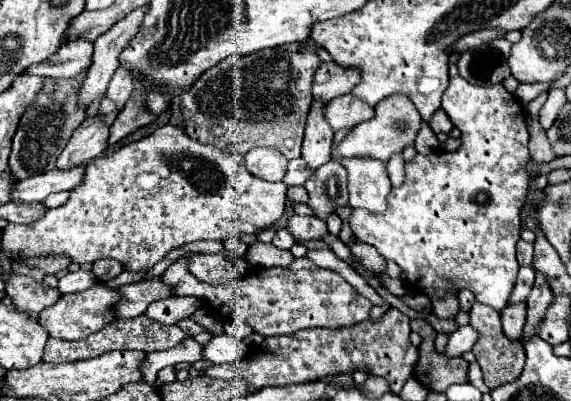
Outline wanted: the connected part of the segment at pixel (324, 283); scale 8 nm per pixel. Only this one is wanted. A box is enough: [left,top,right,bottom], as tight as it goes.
[162,258,372,336]

